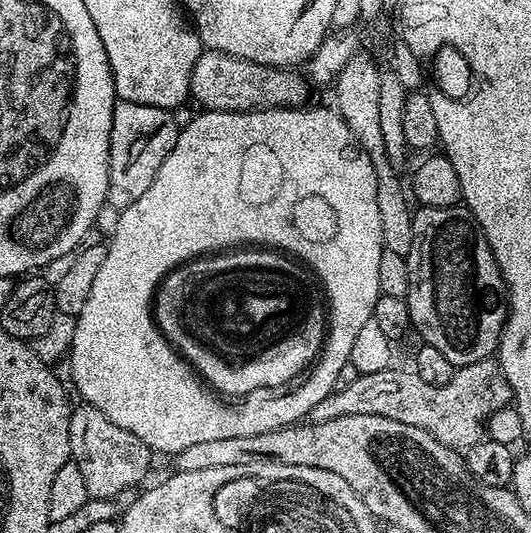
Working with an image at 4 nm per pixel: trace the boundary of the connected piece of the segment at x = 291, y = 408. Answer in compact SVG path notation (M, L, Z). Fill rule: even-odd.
M307 105L307 106L305 106L305 107L263 107L263 108L261 108L261 109L259 109L259 110L257 110L257 111L207 111L207 110L203 110L203 111L202 111L202 112L201 112L201 113L198 113L198 114L202 114L202 115L198 115L198 116L196 116L196 117L195 117L195 119L194 119L194 120L192 120L192 121L191 121L191 123L190 123L190 124L188 124L188 125L187 125L187 127L186 127L186 124L185 124L185 126L183 126L183 127L182 127L182 128L181 128L181 130L179 130L179 132L178 132L178 140L177 140L177 141L176 141L176 145L172 145L172 153L168 153L168 157L164 157L164 165L160 165L160 173L156 173L156 178L154 178L154 179L153 179L153 180L152 180L152 185L148 185L148 189L147 189L147 191L145 191L145 192L144 192L144 194L142 194L142 195L141 195L141 196L140 196L140 197L139 197L139 198L138 198L138 199L137 199L137 200L136 200L136 201L132 201L132 205L128 205L128 206L127 206L127 207L123 207L123 208L121 208L121 210L119 210L119 211L118 211L118 212L117 212L117 215L118 215L118 220L116 220L116 221L115 221L115 223L114 223L114 236L112 236L112 237L111 237L111 239L108 239L108 246L107 246L107 248L106 248L106 256L105 256L105 257L104 257L104 265L100 265L100 273L96 273L96 281L95 281L95 283L93 283L93 285L92 285L92 293L91 293L91 294L90 294L90 296L89 296L89 297L88 297L88 302L87 302L87 304L85 304L85 305L84 305L84 309L80 309L80 313L79 313L79 314L78 314L78 315L77 315L77 316L76 316L76 321L75 321L75 336L74 336L74 337L72 337L72 343L71 343L71 345L70 345L70 350L69 350L69 352L68 352L68 360L69 360L69 359L70 359L70 379L71 379L71 380L70 380L70 379L69 379L69 382L70 382L70 383L71 383L71 384L72 384L72 387L73 387L73 383L72 383L72 382L74 382L74 387L75 387L75 389L76 389L76 390L78 390L78 395L79 395L79 396L78 396L78 397L77 397L77 398L78 398L78 399L79 399L79 400L81 400L81 402L84 402L84 403L87 403L87 404L88 404L88 405L92 405L92 406L93 406L93 407L95 407L95 408L96 408L96 409L100 409L100 413L104 413L104 417L108 417L108 421L112 421L112 425L120 425L120 429L128 429L128 433L132 433L132 437L140 437L140 441L144 441L144 445L145 445L145 446L146 446L146 447L148 447L148 448L150 448L150 450L151 450L151 452L154 452L154 453L158 453L158 451L163 451L163 453L164 453L164 454L166 454L166 455L167 455L167 457L173 457L173 456L175 456L175 455L177 455L177 454L178 454L178 452L180 452L180 451L183 451L183 450L184 450L184 449L188 449L188 445L197 445L197 444L198 444L198 443L199 443L199 441L216 441L216 440L217 440L217 439L219 439L219 438L220 438L220 437L224 437L224 438L225 438L225 439L227 439L227 438L228 438L228 437L256 437L256 436L257 436L257 435L259 435L259 434L260 434L260 433L272 433L272 429L280 429L280 428L281 428L281 427L293 427L293 426L295 426L295 425L297 425L297 424L299 424L299 423L301 423L301 422L303 422L303 420L305 420L305 419L306 419L306 418L307 418L307 416L309 416L309 414L310 414L310 411L311 411L311 409L313 409L313 407L314 407L314 406L316 406L316 405L317 405L317 403L319 403L319 401L324 401L324 397L328 397L328 396L329 396L329 395L331 395L331 393L332 393L332 392L334 392L334 389L333 389L333 385L334 385L334 384L335 384L335 382L336 382L336 376L337 376L337 375L339 375L339 371L341 371L341 370L343 370L343 366L344 366L344 365L346 365L346 364L348 364L348 363L349 363L349 362L350 362L350 358L351 358L351 357L352 357L352 345L353 345L353 343L354 343L354 342L356 342L356 337L357 337L357 335L359 335L359 334L360 334L360 329L364 329L364 325L368 325L368 321L369 321L369 320L370 320L370 319L372 319L372 318L374 318L374 310L375 310L375 309L376 309L376 301L377 301L377 300L378 300L378 297L379 297L379 295L381 295L381 294L382 294L382 290L381 290L381 289L380 289L380 257L381 257L381 256L382 256L382 253L383 253L383 250L384 250L384 248L383 248L383 242L382 242L382 235L381 235L381 225L380 225L380 210L379 210L379 206L378 206L378 204L377 204L377 203L375 203L375 179L376 179L376 170L374 170L374 169L373 169L373 163L372 163L372 161L370 161L370 160L369 160L369 157L368 157L368 153L366 153L366 152L365 152L365 151L364 151L364 149L363 149L363 148L362 148L362 147L361 147L361 145L360 145L360 144L358 144L358 143L357 143L357 137L356 137L356 136L354 136L354 135L353 135L353 133L352 133L352 130L351 130L351 129L350 129L350 128L349 128L349 127L348 127L348 125L346 125L346 124L345 124L345 121L344 121L344 117L342 117L342 116L341 116L341 115L340 115L340 114L338 114L338 112L337 112L337 110L335 110L335 108L334 108L334 107L333 107L333 106L330 106L330 105L329 105L329 107L314 107L314 106L315 106L315 105ZM234 239L270 239L270 243L282 243L282 247L294 247L294 251L298 251L298 255L306 255L306 259L310 259L310 263L314 263L314 267L318 267L318 271L322 271L322 279L326 279L326 287L330 287L330 299L334 299L334 331L330 331L330 347L326 347L326 355L322 355L322 363L318 363L318 371L314 371L314 375L310 375L310 383L306 383L306 387L298 387L298 391L294 391L294 395L278 395L278 391L270 391L270 390L268 390L268 389L264 389L264 390L263 390L263 391L257 391L257 392L256 392L256 393L254 393L254 399L250 399L250 403L246 403L246 407L242 407L242 406L241 406L241 405L240 405L240 404L239 404L239 403L237 403L237 404L236 404L236 406L234 406L234 407L222 407L222 403L214 403L214 399L206 399L206 395L202 395L202 391L198 391L198 383L194 383L194 379L190 379L190 375L186 375L186 367L182 367L182 363L178 363L178 359L174 359L174 355L170 355L170 351L166 351L166 347L162 347L162 339L158 339L158 335L154 335L154 327L150 327L150 319L146 319L146 299L150 299L150 287L154 287L154 279L158 279L158 275L162 275L162 271L166 271L166 267L170 267L170 263L174 263L174 259L182 259L182 255L190 255L190 251L202 251L202 247L214 247L214 243L234 243Z

